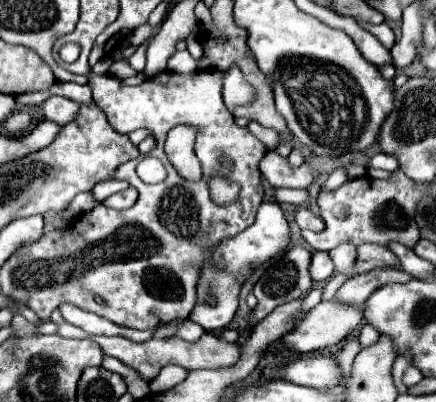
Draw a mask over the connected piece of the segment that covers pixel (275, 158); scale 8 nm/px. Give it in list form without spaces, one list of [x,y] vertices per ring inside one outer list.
[[[274,150],[260,160],[260,172],[274,188],[308,188],[314,180],[306,164],[300,168],[290,168],[288,160],[278,156]]]

